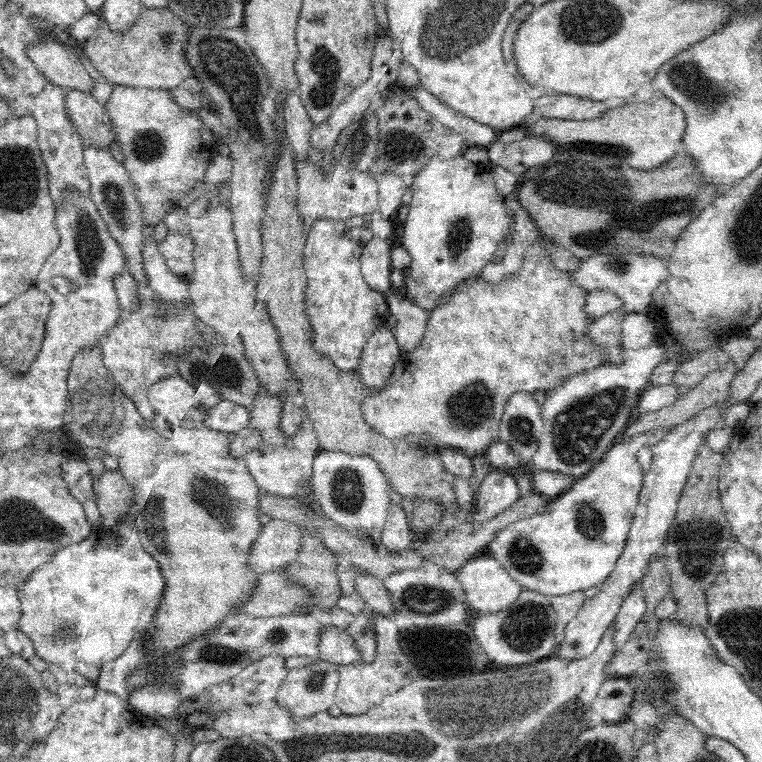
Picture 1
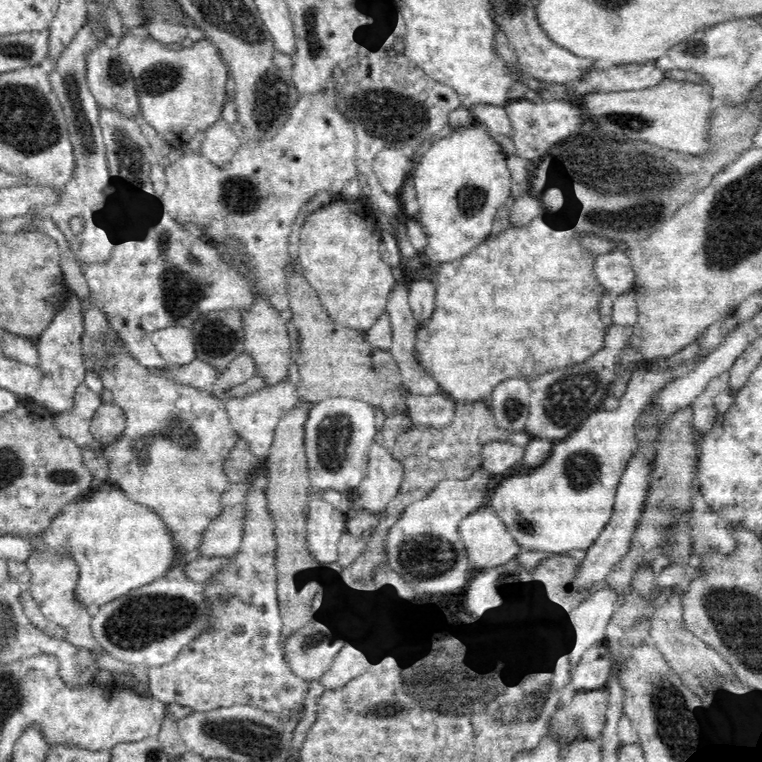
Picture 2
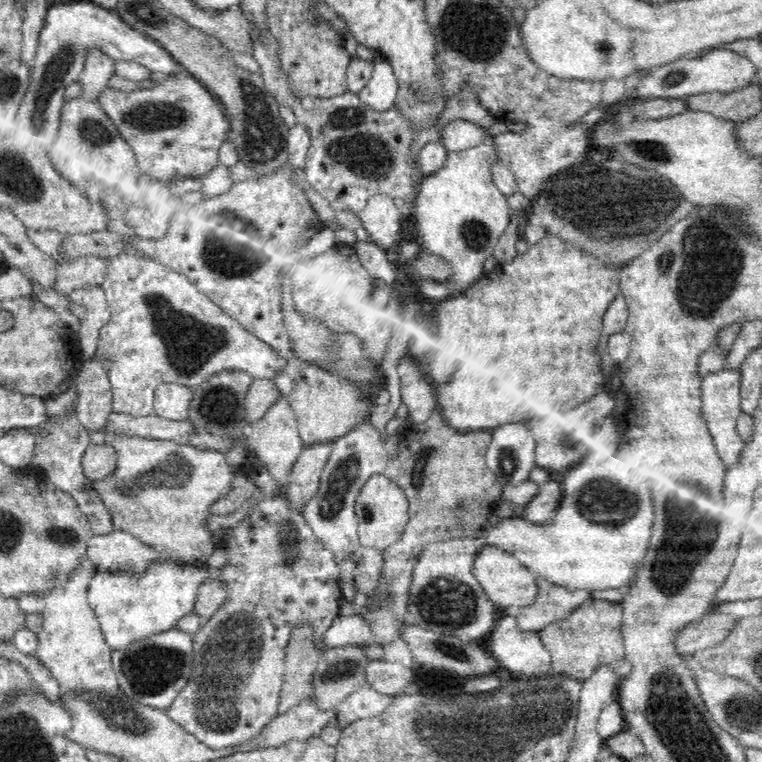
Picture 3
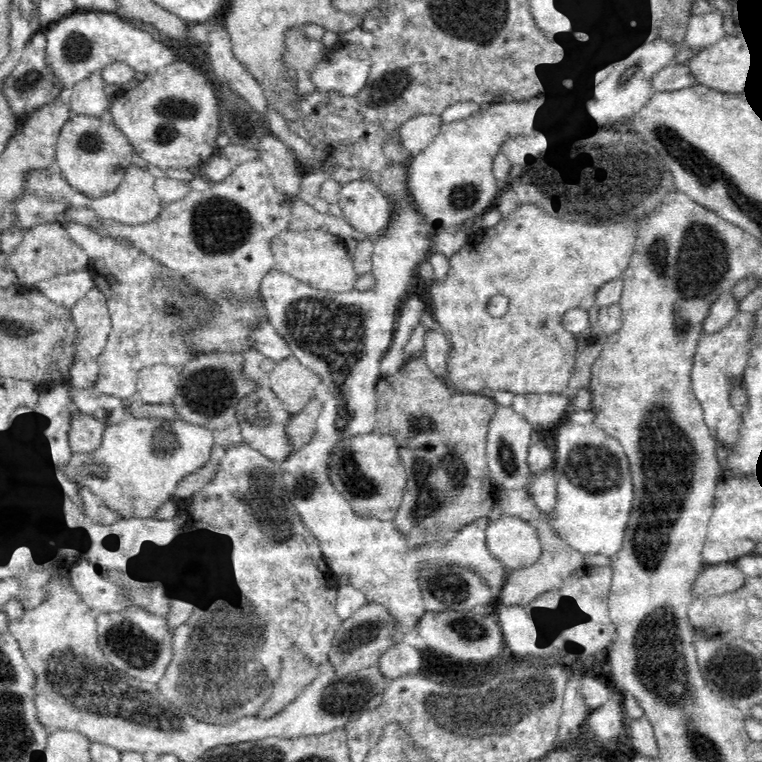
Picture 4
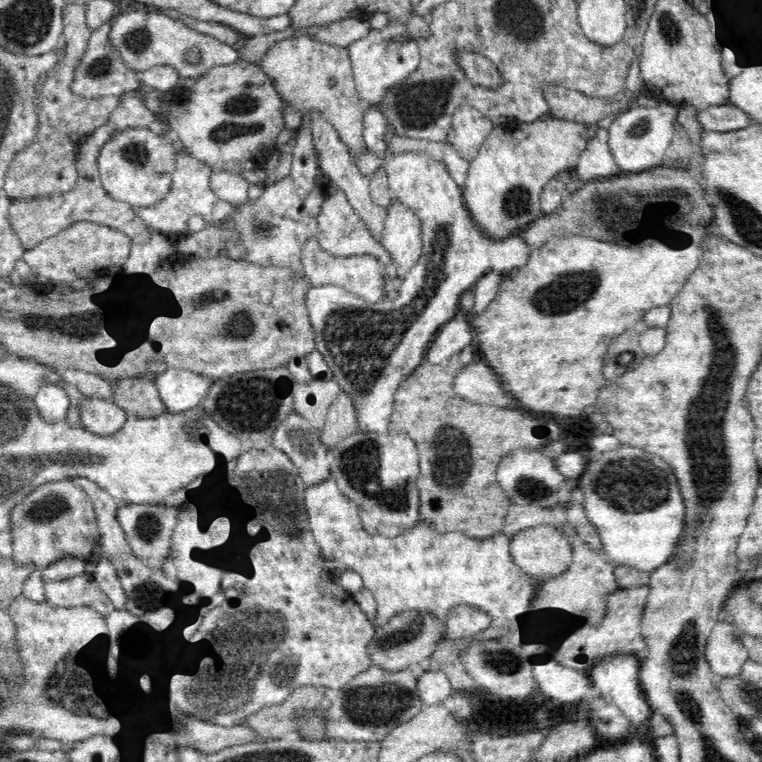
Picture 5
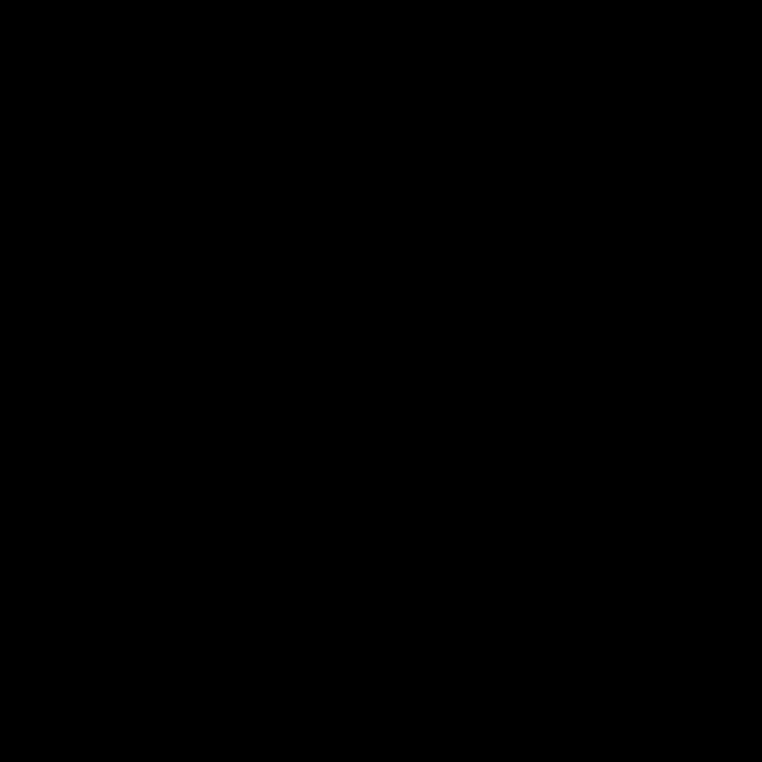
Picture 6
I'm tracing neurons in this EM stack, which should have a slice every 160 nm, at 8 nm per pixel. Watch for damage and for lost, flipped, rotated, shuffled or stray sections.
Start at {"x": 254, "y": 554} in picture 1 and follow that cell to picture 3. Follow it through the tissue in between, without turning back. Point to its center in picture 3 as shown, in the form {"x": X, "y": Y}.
{"x": 212, "y": 596}

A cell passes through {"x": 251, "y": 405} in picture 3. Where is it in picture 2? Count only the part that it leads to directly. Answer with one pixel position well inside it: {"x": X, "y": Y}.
{"x": 243, "y": 369}

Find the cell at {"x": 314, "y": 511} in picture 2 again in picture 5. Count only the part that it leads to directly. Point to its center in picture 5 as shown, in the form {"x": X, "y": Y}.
{"x": 296, "y": 625}

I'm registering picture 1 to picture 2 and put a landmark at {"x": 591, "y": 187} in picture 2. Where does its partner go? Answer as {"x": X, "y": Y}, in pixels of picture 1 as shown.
{"x": 588, "y": 211}

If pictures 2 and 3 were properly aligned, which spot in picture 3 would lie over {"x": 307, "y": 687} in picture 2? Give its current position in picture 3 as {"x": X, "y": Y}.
{"x": 318, "y": 728}

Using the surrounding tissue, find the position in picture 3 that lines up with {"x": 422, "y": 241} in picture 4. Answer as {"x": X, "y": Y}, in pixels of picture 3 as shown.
{"x": 443, "y": 268}

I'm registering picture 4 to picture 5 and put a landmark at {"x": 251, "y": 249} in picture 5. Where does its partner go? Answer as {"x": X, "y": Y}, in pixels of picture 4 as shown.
{"x": 210, "y": 244}

